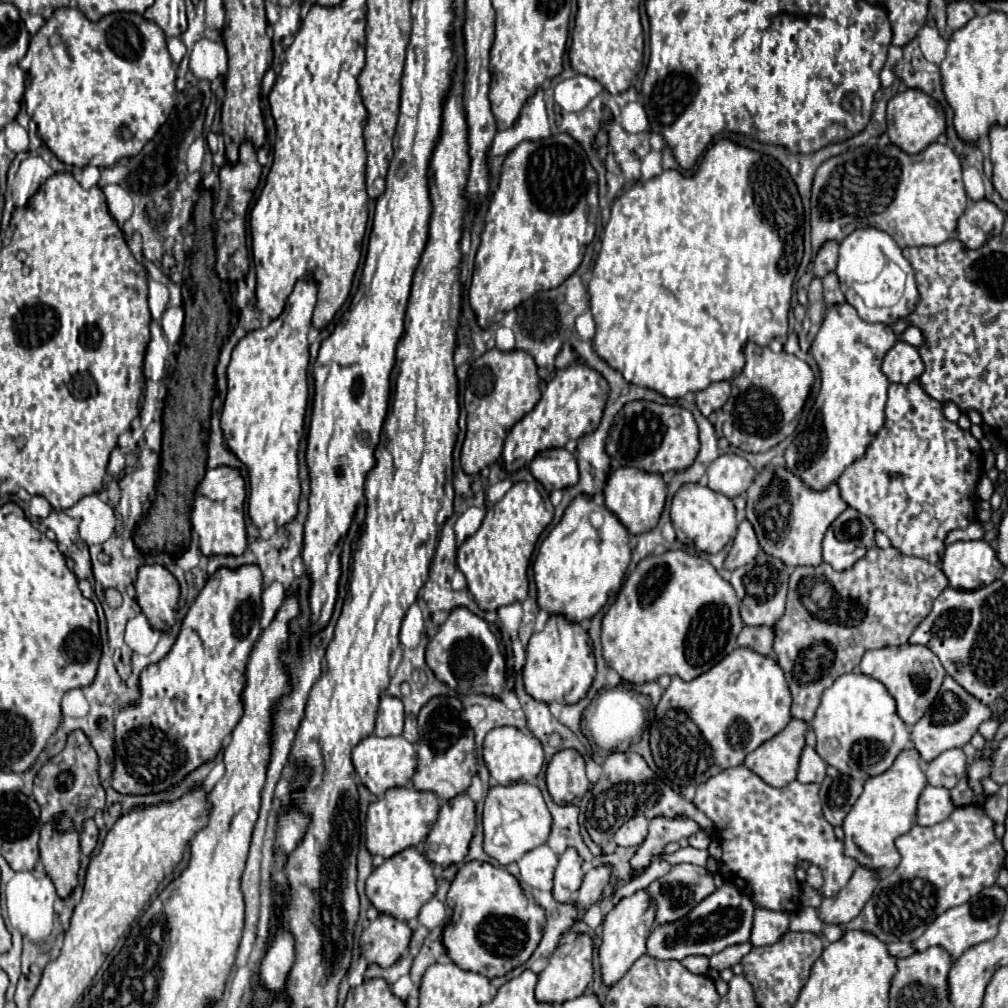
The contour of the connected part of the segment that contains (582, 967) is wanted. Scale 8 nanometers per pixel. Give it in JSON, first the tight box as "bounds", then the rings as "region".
{"bounds":[536,933,594,1005],"region":[[[580,933],[574,937],[574,943],[560,943],[550,957],[550,965],[538,975],[536,999],[548,1001],[552,1005],[560,1005],[564,1001],[576,999],[580,993],[586,991],[588,983],[592,981],[592,975],[594,975],[592,959],[594,959],[594,941],[590,935]]]}

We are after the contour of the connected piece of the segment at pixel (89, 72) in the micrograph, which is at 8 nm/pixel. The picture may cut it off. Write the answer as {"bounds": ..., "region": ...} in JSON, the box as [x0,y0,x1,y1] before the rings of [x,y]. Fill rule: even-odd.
{"bounds":[24,7,176,167],"region":[[[62,7],[52,13],[52,17],[40,27],[40,31],[32,37],[30,41],[30,51],[32,51],[32,67],[26,72],[24,103],[28,115],[36,121],[38,133],[48,145],[48,149],[64,163],[76,165],[76,167],[86,167],[86,165],[96,165],[96,167],[112,167],[116,165],[122,157],[134,157],[140,153],[140,149],[156,135],[160,125],[168,119],[170,111],[176,105],[176,69],[172,65],[170,53],[167,47],[167,37],[160,33],[160,27],[152,25],[152,21],[144,19],[140,13],[110,13],[104,15],[100,21],[92,23],[80,13],[78,9],[72,7]]]}

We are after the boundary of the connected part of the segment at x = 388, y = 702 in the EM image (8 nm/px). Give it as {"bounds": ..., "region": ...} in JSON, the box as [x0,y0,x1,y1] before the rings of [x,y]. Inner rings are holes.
{"bounds":[376,695,404,737],"region":[[[382,695],[378,717],[376,717],[376,735],[388,737],[388,735],[402,735],[404,729],[404,705],[398,697]]]}

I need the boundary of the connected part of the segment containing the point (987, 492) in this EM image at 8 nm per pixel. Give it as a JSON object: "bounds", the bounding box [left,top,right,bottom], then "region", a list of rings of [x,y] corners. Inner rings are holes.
{"bounds":[976,473,994,501],"region":[[[986,473],[980,477],[976,491],[978,491],[980,499],[984,499],[984,501],[988,501],[988,499],[992,497],[992,493],[994,493],[994,485],[992,485],[992,481],[988,479],[988,475],[986,475]]]}

